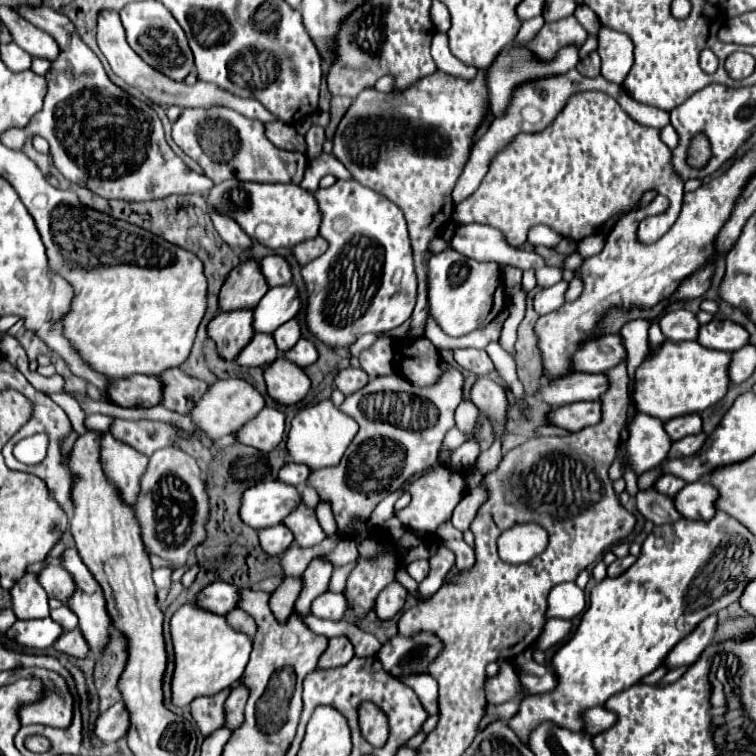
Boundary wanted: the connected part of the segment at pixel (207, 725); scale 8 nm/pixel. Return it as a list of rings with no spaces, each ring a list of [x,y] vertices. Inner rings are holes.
[[[231,689],[219,691],[211,697],[197,697],[191,703],[191,717],[197,723],[199,731],[207,737],[211,731],[217,731],[225,725],[225,699]]]

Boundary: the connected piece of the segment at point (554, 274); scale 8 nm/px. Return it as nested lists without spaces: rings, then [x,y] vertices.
[[[541,267],[535,271],[535,277],[537,277],[539,287],[549,287],[549,285],[561,281],[561,269],[559,267]]]

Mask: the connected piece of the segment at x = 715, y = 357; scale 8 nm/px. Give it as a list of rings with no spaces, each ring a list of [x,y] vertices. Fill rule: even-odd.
[[[667,341],[657,349],[649,349],[643,363],[635,371],[631,399],[639,413],[653,415],[661,421],[673,419],[677,415],[701,413],[703,409],[715,405],[725,397],[729,387],[727,365],[731,353],[705,349],[695,341],[675,343]],[[669,415],[669,417],[663,417]]]

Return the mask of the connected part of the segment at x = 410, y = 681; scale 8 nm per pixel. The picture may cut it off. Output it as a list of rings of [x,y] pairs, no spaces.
[[[409,673],[409,675],[401,675],[399,679],[417,693],[421,705],[425,705],[425,711],[429,715],[437,715],[437,681],[433,681],[431,675]]]

